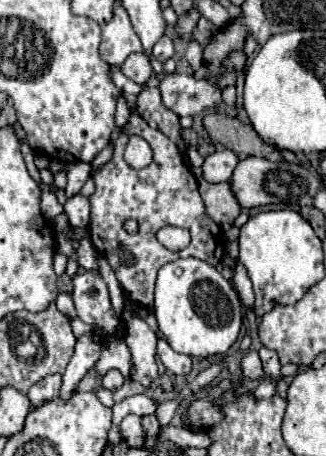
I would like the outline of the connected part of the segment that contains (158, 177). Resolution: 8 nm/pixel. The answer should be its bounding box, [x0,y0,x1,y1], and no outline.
[90,114,224,310]

